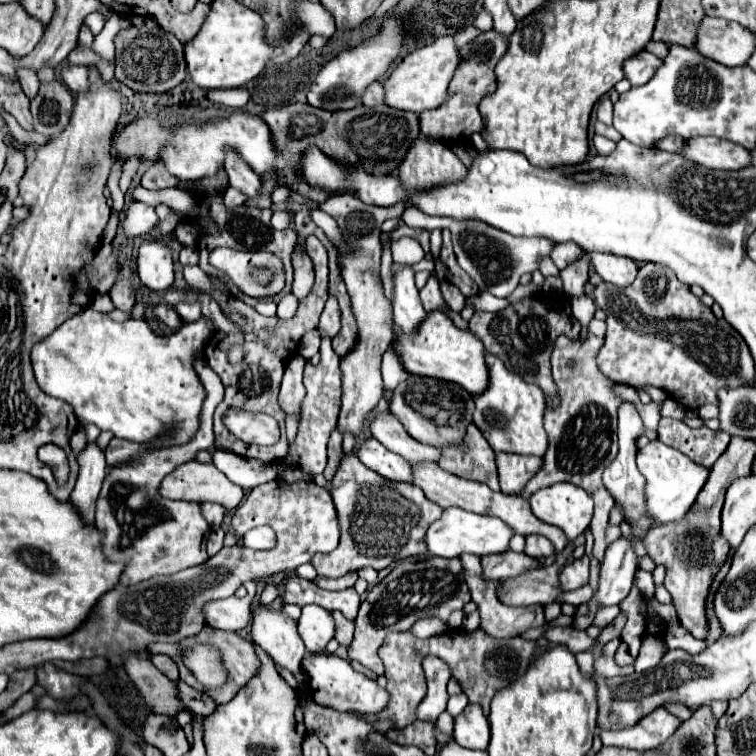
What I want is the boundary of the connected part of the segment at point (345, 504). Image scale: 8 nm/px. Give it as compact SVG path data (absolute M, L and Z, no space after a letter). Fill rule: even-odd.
M355 455L343 457L331 481L331 495L339 515L341 541L333 553L317 553L313 557L311 563L321 577L343 577L363 567L381 571L397 559L425 555L425 531L443 515L443 509L431 503L417 485L387 481L359 463Z

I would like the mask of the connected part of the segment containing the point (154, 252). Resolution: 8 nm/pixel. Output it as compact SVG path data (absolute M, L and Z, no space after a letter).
M145 239L137 255L137 275L153 291L167 291L173 285L173 257L163 241Z

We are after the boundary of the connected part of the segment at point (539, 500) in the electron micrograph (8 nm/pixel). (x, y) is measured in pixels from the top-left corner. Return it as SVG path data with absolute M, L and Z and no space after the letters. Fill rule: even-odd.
M555 483L529 497L531 509L537 519L561 527L567 539L573 541L581 535L593 517L593 499L573 483Z

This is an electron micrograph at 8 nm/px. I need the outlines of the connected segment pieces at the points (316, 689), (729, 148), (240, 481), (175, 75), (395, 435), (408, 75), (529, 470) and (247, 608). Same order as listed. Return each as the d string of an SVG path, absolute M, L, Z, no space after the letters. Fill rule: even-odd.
M309 653L309 655L305 655L301 667L307 675L311 697L321 705L329 705L337 711L357 711L361 715L375 715L375 713L381 713L389 703L387 689L379 687L377 681L365 677L363 673L357 673L349 665L349 661L343 661L337 655L313 655L313 653Z
M695 137L685 143L683 157L709 169L741 169L751 165L751 151L717 137Z
M211 447L213 453L213 465L223 471L229 481L243 487L245 491L251 491L257 485L269 483L277 479L277 469L273 463L261 463L259 459L245 459L235 453L219 453Z
M137 27L119 31L115 35L115 49L117 49L115 79L137 93L165 93L177 87L187 75L183 43L175 35L165 33L163 29L155 29L153 33Z
M385 413L383 417L377 417L375 421L371 421L371 433L375 439L379 439L389 451L401 455L403 459L407 459L409 463L417 465L423 461L431 461L437 463L441 459L441 451L435 447L427 447L423 443L419 443L417 439L413 439L403 427L401 423Z
M453 35L439 37L427 47L421 47L409 53L401 63L395 65L391 75L385 79L385 103L393 109L421 113L425 109L437 109L449 97L449 83L457 67L463 63L459 47L455 45Z
M497 453L501 491L507 495L521 495L525 483L529 483L529 479L537 471L541 471L541 463L543 463L543 459L539 459L539 457Z
M227 597L219 601L211 601L203 607L207 615L207 625L223 631L239 633L247 627L251 619L251 597Z

